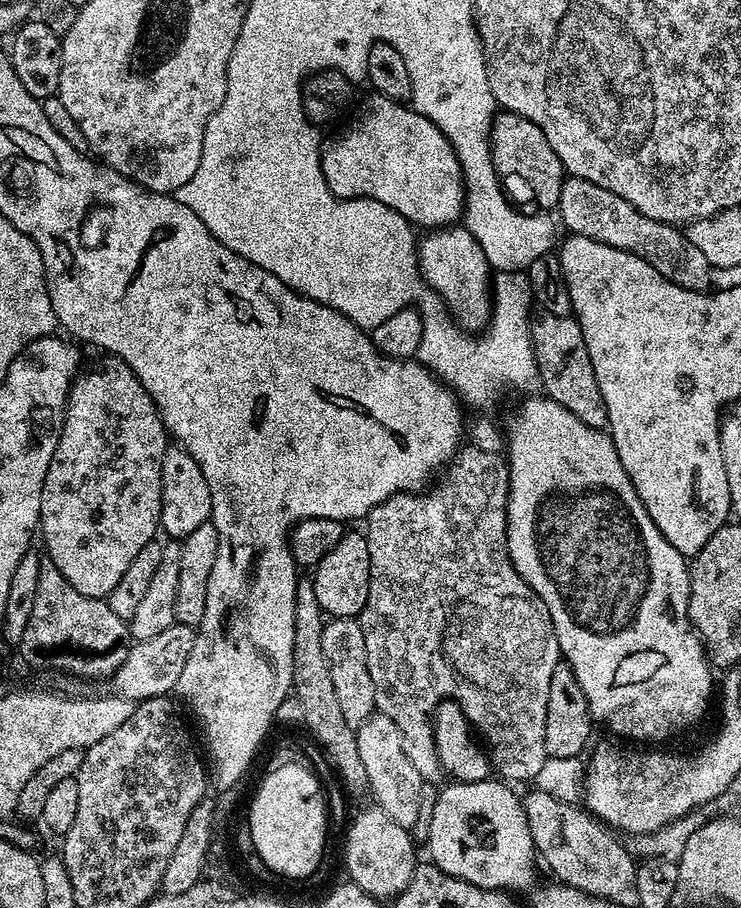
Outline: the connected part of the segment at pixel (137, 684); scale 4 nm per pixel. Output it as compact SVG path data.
M175 623L170 626L170 630L154 634L154 638L135 641L129 647L122 666L116 671L116 675L111 677L110 684L116 687L113 688L115 695L137 702L155 696L168 696L175 689L186 658L190 658L195 637L195 631L189 625Z

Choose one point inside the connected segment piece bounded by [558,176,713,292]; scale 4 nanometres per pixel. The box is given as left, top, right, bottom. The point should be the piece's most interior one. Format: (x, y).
(587, 210)

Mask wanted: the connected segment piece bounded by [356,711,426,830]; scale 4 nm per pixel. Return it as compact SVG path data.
M375 711L366 718L356 728L358 738L358 755L362 757L362 762L366 766L366 776L368 778L368 788L374 799L375 807L386 810L398 826L412 830L420 820L420 811L425 811L424 788L426 782L414 770L410 763L410 758L406 758L404 747L402 746L402 734L386 714Z

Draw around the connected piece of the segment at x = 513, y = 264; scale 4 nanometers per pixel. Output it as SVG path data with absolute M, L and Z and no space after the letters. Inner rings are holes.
M464 188L464 195L464 226L482 246L488 265L493 271L525 271L535 258L555 249L556 228L558 229L555 219L541 220L539 213L525 213L521 209L516 216L484 216L484 204L476 204L472 188Z

